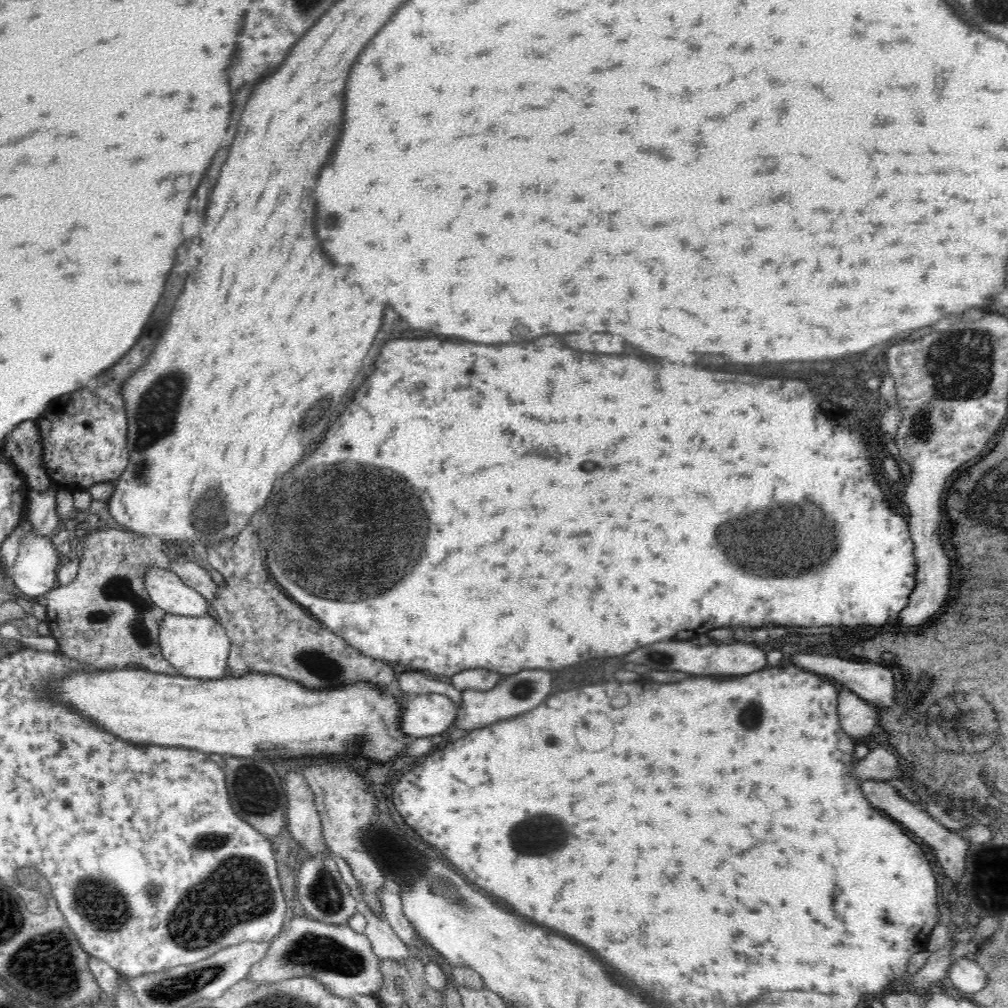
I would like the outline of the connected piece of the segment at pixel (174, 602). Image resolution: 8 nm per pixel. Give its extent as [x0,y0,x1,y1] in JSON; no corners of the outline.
[144,566,208,615]

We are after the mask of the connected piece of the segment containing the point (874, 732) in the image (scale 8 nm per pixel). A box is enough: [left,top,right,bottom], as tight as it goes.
[837,686,884,746]

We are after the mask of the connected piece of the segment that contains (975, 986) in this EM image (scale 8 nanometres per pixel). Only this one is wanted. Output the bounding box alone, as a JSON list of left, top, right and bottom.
[947,957,988,995]

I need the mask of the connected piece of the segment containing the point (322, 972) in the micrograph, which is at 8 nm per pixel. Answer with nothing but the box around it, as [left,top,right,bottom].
[246,916,384,998]

